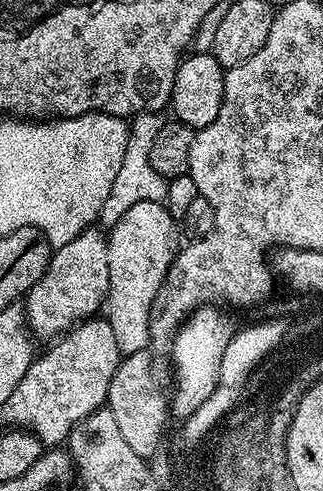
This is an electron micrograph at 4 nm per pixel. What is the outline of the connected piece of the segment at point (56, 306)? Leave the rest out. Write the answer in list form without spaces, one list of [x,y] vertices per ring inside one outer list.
[[[90,229],[79,233],[75,241],[67,241],[67,245],[54,250],[43,277],[29,290],[23,303],[29,330],[38,340],[60,337],[77,324],[94,318],[100,307],[102,310],[108,293],[109,240],[106,232]]]

